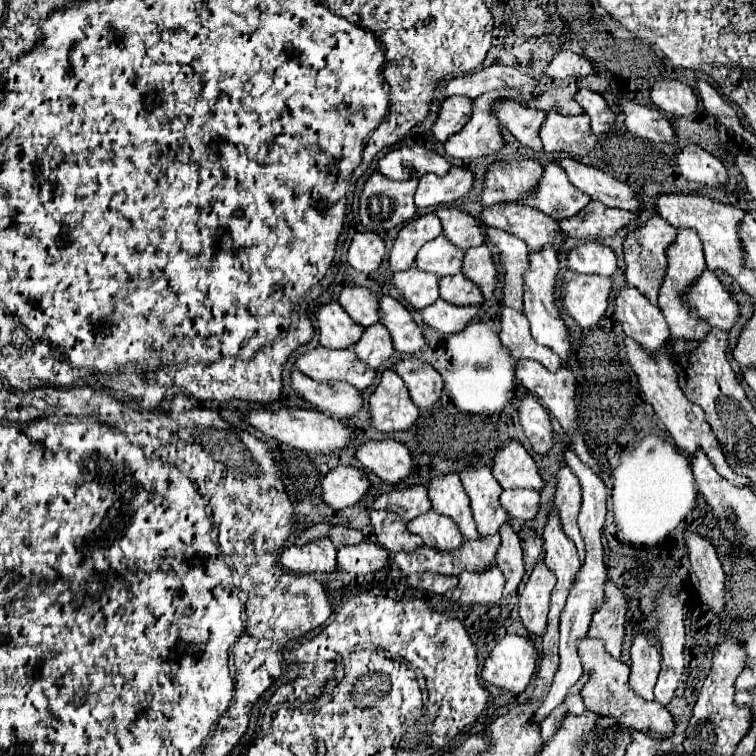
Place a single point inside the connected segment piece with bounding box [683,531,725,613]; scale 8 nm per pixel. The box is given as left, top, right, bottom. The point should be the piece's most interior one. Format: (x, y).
(703, 557)

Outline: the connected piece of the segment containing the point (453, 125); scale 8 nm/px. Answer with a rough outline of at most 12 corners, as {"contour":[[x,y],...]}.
{"contour":[[443,99],[431,127],[437,141],[461,131],[471,117],[471,99]]}

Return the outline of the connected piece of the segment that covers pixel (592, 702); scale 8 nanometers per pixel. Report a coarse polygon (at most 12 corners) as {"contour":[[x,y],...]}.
{"contour":[[583,637],[585,707],[673,739],[671,713],[629,689],[629,667]]}

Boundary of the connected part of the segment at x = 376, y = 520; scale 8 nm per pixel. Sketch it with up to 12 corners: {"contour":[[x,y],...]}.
{"contour":[[371,511],[377,541],[389,553],[415,551],[421,537],[395,513]]}

